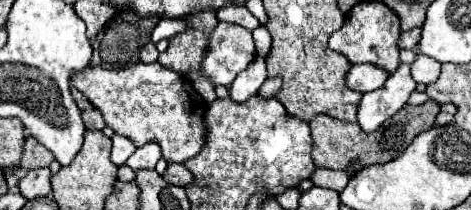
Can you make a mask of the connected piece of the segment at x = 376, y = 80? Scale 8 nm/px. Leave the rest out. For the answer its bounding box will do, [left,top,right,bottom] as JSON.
[347,65,389,93]

